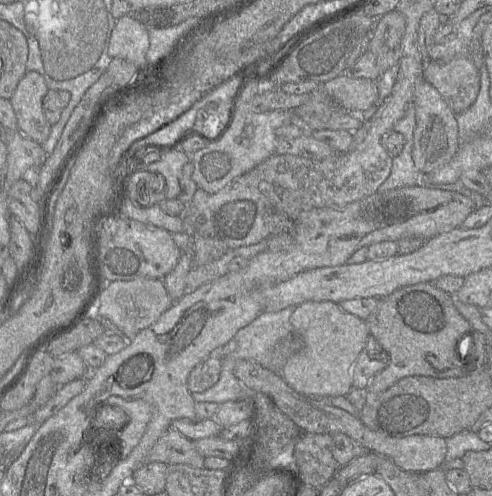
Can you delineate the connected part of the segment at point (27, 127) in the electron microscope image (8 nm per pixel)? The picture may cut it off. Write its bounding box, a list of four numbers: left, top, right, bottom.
[10,71,51,144]

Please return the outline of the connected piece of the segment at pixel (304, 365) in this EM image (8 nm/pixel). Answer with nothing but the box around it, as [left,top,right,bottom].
[281,301,370,397]

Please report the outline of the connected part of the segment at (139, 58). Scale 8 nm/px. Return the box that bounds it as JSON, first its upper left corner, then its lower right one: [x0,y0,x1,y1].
[108,15,149,66]

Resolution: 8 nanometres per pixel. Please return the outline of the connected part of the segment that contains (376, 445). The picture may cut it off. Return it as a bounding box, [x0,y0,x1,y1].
[361,428,447,473]

